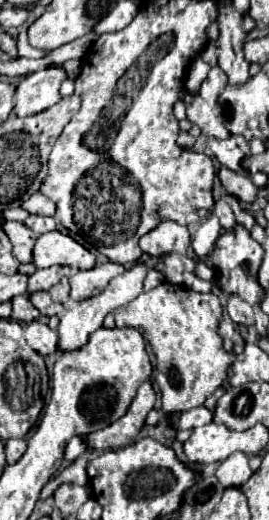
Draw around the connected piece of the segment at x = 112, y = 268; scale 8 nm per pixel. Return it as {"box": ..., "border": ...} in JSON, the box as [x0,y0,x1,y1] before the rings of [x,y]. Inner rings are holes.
{"box":[70,261,126,301],"border":[[[110,261],[100,263],[88,271],[76,271],[70,277],[70,299],[84,301],[84,299],[100,295],[104,291],[104,287],[110,283],[110,279],[124,271],[126,271],[124,265],[110,263]]]}

